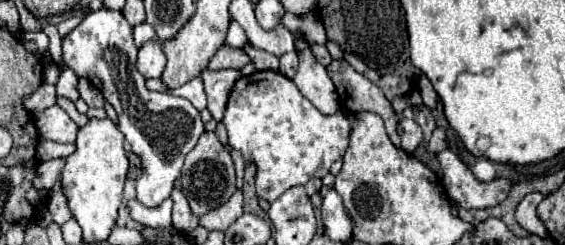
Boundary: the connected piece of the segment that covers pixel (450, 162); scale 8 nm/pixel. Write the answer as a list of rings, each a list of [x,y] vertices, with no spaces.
[[[450,149],[438,153],[438,161],[442,165],[444,177],[442,185],[450,199],[458,201],[466,209],[486,209],[504,201],[512,189],[510,179],[492,179],[490,183],[482,183],[474,177],[470,167]]]

